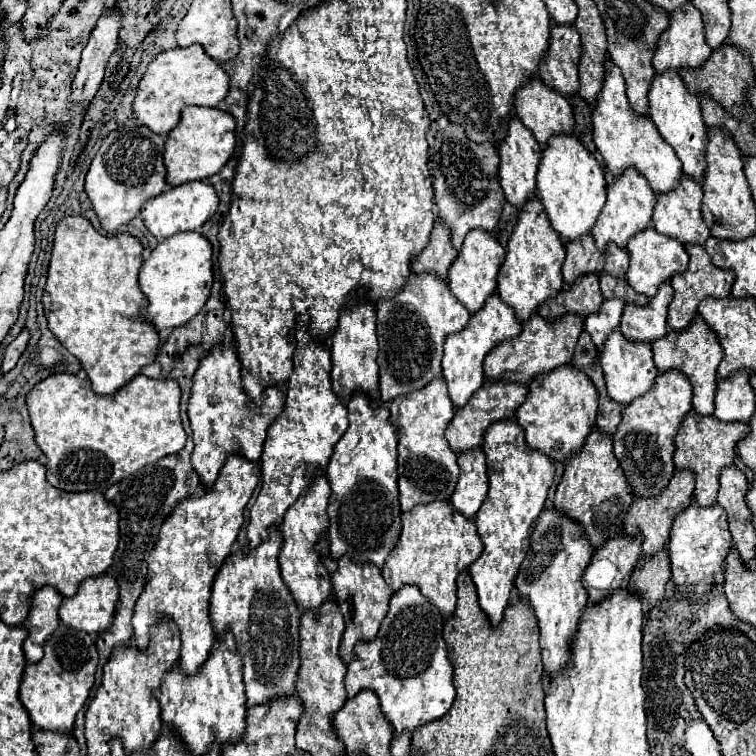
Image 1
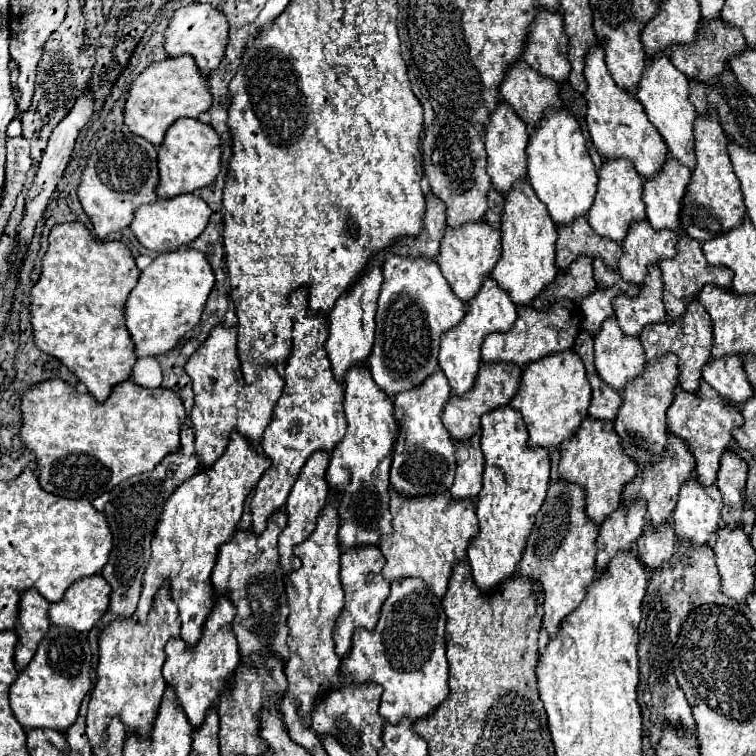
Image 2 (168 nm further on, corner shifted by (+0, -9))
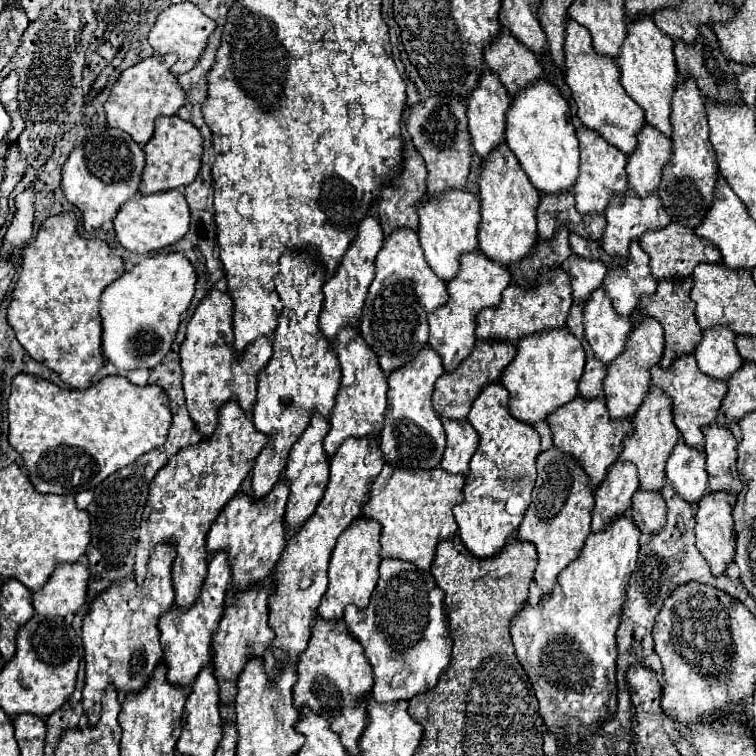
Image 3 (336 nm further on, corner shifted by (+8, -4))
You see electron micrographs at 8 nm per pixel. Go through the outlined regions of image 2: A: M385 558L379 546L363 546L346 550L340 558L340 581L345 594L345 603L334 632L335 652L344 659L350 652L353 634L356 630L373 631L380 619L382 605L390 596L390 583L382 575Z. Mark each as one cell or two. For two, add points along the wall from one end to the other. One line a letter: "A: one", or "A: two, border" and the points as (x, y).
A: one

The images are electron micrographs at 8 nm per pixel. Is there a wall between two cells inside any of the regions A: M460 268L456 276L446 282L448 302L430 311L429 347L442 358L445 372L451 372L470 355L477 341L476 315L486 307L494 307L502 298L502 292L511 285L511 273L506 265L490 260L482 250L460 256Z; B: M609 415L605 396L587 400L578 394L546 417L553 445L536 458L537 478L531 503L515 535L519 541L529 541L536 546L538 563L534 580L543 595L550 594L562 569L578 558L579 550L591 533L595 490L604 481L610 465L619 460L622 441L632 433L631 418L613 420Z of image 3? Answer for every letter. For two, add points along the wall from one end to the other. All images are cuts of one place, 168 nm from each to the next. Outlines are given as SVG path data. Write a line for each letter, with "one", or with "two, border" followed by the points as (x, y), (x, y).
A: one
B: two, border (553, 445), (567, 452), (577, 462), (588, 475), (589, 484), (594, 490)

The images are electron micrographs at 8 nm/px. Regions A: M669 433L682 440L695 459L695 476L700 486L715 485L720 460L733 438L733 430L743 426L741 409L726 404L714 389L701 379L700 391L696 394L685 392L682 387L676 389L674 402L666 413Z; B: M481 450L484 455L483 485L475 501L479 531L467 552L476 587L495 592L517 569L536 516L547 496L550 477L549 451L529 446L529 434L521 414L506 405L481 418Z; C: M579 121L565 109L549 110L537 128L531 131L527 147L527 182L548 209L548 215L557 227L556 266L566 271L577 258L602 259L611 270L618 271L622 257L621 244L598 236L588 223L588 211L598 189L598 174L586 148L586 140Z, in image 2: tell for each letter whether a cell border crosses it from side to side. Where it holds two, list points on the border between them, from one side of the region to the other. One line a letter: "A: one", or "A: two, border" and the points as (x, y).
A: one
B: one
C: two, border (586, 217), (580, 216), (574, 221), (557, 227)

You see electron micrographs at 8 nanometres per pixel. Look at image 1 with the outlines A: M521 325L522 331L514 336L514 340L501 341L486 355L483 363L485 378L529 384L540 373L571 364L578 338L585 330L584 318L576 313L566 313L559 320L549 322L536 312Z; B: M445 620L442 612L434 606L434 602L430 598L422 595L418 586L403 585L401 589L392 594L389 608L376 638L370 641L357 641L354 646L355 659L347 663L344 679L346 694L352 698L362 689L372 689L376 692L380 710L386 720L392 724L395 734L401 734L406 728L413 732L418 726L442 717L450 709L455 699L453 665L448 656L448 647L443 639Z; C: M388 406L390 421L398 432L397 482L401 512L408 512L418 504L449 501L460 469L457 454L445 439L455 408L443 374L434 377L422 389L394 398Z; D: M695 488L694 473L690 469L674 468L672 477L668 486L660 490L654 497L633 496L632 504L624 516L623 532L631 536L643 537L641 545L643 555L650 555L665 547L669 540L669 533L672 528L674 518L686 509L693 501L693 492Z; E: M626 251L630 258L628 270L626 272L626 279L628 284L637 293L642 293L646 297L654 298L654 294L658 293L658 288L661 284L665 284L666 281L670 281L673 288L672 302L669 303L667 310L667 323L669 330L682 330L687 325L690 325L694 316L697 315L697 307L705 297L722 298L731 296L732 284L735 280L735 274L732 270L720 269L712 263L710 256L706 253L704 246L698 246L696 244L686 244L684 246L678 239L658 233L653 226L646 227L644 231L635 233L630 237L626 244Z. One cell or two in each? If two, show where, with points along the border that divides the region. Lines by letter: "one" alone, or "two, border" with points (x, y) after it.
A: one
B: one
C: one
D: one
E: two, border (685, 246), (684, 248), (688, 256), (687, 266), (681, 272), (676, 272), (669, 280)

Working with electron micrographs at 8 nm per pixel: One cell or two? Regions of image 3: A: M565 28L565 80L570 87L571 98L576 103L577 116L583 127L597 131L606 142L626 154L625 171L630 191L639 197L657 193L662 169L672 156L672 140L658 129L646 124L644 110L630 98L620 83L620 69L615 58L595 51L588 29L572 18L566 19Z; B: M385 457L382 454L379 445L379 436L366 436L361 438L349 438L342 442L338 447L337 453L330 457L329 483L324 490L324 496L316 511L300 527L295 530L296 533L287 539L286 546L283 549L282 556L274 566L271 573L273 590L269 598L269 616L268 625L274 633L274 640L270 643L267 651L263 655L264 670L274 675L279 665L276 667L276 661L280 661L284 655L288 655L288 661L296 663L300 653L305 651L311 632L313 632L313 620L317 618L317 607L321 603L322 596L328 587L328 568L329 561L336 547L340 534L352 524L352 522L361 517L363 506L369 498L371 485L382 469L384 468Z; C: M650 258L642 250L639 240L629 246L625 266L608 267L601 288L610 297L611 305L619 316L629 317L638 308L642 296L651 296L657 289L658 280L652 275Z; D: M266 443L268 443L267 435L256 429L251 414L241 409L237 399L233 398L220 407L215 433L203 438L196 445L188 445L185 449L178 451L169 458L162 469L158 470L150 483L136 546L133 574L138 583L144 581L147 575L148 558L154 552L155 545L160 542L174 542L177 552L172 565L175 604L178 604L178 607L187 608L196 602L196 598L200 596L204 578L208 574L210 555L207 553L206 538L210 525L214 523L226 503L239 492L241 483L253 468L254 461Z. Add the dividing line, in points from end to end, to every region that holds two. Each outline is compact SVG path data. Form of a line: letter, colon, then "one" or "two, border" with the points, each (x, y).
A: two, border (645, 123), (637, 132), (635, 148), (626, 155)
B: one
C: one
D: one

